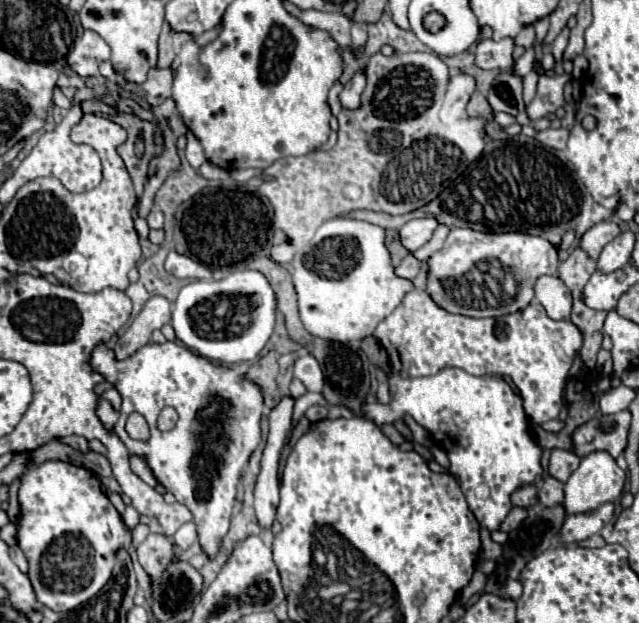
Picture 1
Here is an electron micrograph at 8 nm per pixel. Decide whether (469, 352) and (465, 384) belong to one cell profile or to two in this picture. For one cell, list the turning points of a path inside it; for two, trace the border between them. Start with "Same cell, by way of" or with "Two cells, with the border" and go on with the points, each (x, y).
Two cells, with the border (427, 377), (435, 375), (438, 371), (442, 371), (442, 369), (453, 367), (463, 369), (466, 373), (478, 377), (500, 376), (506, 379)

